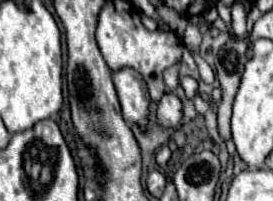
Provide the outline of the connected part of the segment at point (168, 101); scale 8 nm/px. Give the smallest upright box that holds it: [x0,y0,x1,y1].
[158,95,182,127]

